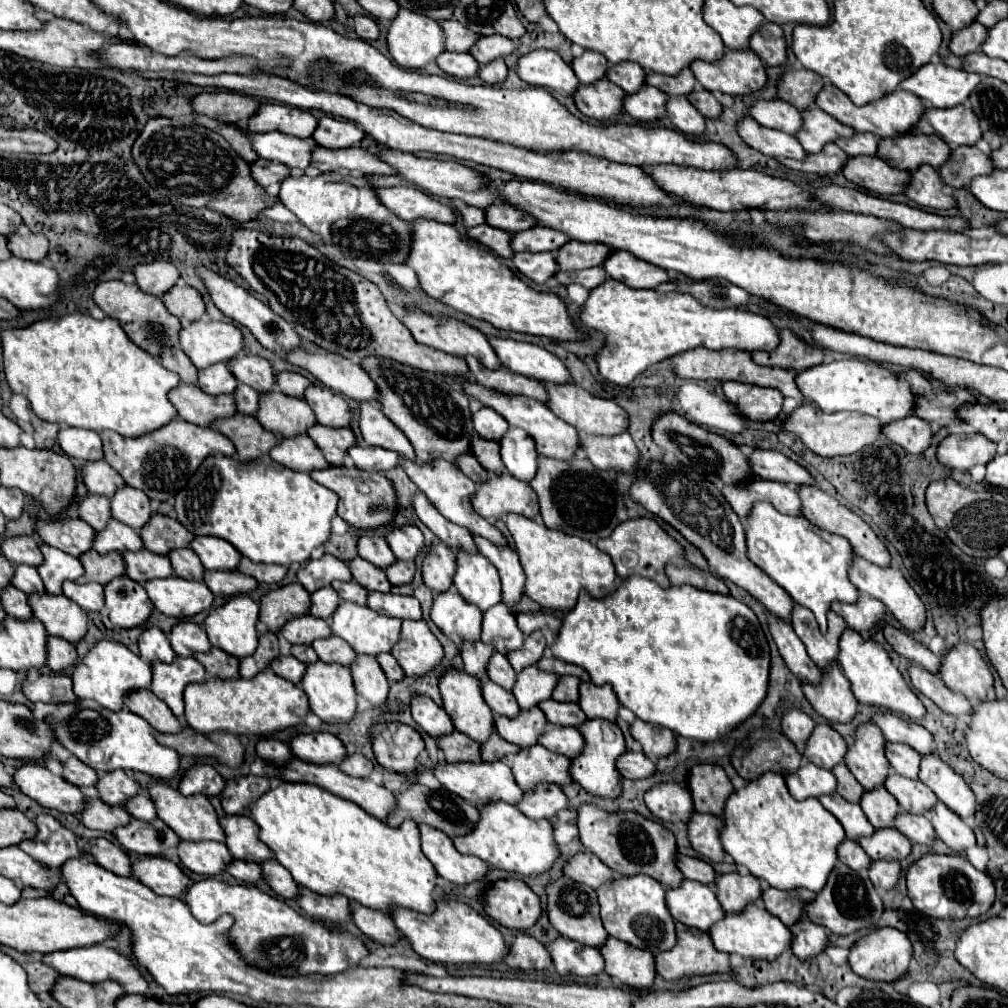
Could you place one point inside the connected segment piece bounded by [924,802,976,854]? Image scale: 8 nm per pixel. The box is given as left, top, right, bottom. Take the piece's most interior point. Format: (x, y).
(950, 828)

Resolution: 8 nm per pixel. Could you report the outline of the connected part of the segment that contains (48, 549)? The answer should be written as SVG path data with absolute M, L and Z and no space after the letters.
M42 544L40 550L44 554L44 562L38 566L38 574L44 582L46 592L62 594L60 588L64 580L76 580L82 576L82 564L78 558L68 556L66 552L48 544Z

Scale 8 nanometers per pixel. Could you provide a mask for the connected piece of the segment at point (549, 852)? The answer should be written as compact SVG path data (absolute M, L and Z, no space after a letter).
M492 800L484 804L480 808L480 820L476 822L476 826L468 834L452 838L452 842L462 854L474 854L488 866L516 872L522 876L548 872L554 860L560 856L548 820L526 818L516 806L506 804L502 800Z

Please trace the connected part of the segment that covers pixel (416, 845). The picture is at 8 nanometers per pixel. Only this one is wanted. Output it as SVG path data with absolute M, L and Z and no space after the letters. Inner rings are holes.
M280 782L250 804L248 816L258 826L258 838L274 852L274 858L292 874L292 878L316 894L342 894L368 908L390 912L392 906L410 908L422 914L434 912L436 900L432 896L438 874L430 860L420 850L420 834L414 822L402 822L398 828L380 822L364 812L358 804L330 794L316 784Z

